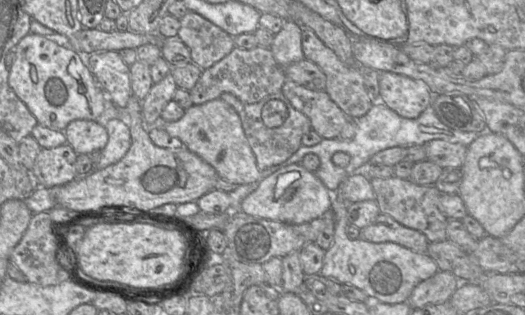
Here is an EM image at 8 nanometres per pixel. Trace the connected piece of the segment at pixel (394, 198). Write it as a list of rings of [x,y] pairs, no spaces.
[[[396,176],[371,178],[371,184],[381,213],[391,216],[405,227],[420,231],[429,243],[447,240],[446,227],[449,219],[438,208],[442,193],[435,185],[418,185]]]

